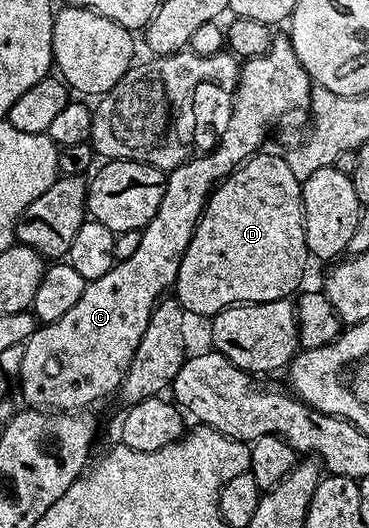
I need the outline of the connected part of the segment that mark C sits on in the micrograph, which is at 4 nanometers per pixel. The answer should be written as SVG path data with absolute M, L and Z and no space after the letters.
M273 37L264 54L249 58L239 67L235 93L232 95L232 113L226 130L219 136L219 142L211 153L189 158L173 170L167 171L162 192L162 204L158 204L158 212L150 224L140 231L138 248L134 248L134 256L121 258L116 265L98 280L87 283L82 292L82 300L66 312L58 320L41 325L27 341L24 342L22 366L18 375L20 390L29 407L33 410L49 412L84 412L95 402L108 398L119 391L122 380L134 360L134 352L142 340L142 332L146 332L146 324L150 320L152 310L157 302L175 287L178 268L190 240L194 236L197 224L208 203L212 191L232 173L243 166L253 154L261 149L268 129L279 118L292 114L309 105L314 83L309 78L306 68L296 58L291 37Z

